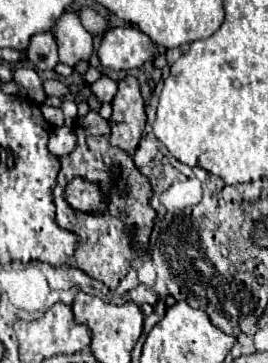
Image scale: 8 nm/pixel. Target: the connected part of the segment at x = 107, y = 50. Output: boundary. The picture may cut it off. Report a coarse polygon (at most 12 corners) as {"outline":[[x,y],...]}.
{"outline":[[134,26],[110,28],[98,58],[112,70],[140,68],[154,42]]}

